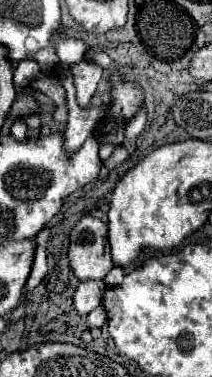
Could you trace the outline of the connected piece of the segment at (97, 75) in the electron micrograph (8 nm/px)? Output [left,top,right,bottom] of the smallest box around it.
[70,61,102,107]

